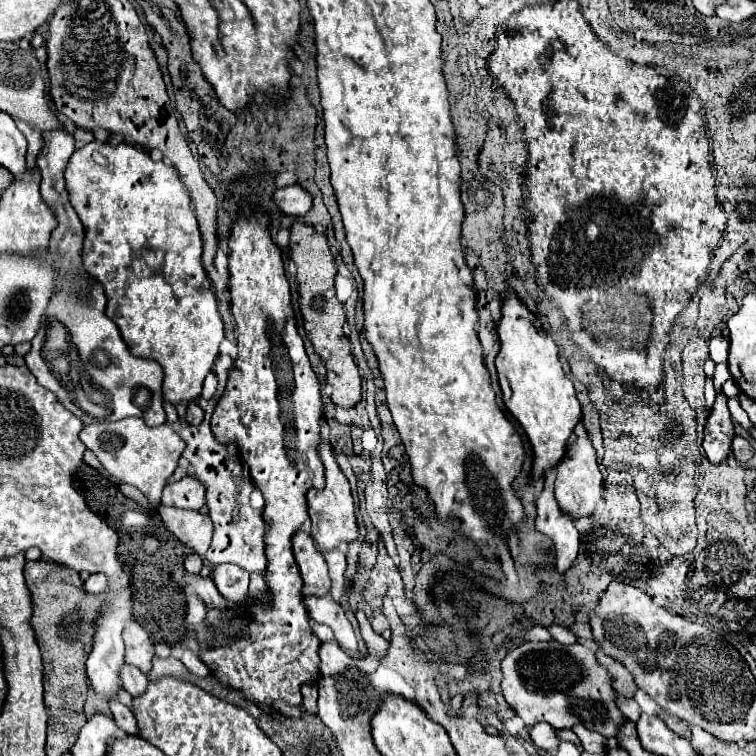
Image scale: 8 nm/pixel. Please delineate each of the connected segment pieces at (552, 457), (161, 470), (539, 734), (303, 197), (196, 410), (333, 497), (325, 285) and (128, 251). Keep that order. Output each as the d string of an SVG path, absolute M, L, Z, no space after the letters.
M508 293L502 303L502 319L498 323L500 353L496 357L496 369L502 389L502 399L512 417L518 419L530 445L534 447L532 481L538 481L546 471L558 467L568 447L568 439L574 427L582 419L582 407L576 399L574 385L566 377L560 361L558 347L552 337L540 329L540 321L520 303L516 293Z
M128 417L118 423L92 423L80 433L80 441L98 457L100 465L122 483L138 487L148 501L160 503L160 493L172 477L178 459L186 447L182 437L170 429L170 425L160 425L148 429L138 417Z
M538 723L534 727L528 727L528 733L530 733L530 739L534 741L534 745L540 749L546 749L546 751L558 747L558 743L560 743L560 739L556 737L556 731L548 723Z
M300 185L278 189L274 193L274 201L286 215L306 215L312 209L312 195Z
M188 403L188 411L186 411L186 421L190 425L200 425L204 419L204 411L196 405L196 403Z
M326 439L318 441L318 453L320 459L324 463L326 469L326 487L324 489L310 489L306 493L308 497L308 515L312 519L312 539L316 541L316 545L326 551L326 549L334 549L334 547L344 547L340 543L350 543L352 539L356 539L356 517L354 517L354 501L350 495L350 485L348 479L344 477L344 473L340 471L334 455L332 455L332 447Z
M294 223L290 229L290 255L298 267L296 279L300 283L300 309L304 317L306 335L312 341L316 353L322 357L326 365L326 379L332 385L332 401L338 407L350 409L362 399L362 379L358 373L358 365L350 351L350 339L344 333L346 325L346 309L344 303L336 297L334 279L336 279L336 263L330 253L330 245L324 233L318 233L312 225Z
M92 141L88 145L84 145L82 149L76 149L74 155L68 161L66 167L66 191L70 197L72 207L76 209L84 231L86 231L86 239L84 239L84 251L82 251L82 261L84 261L84 269L96 277L96 281L104 287L104 293L108 297L108 305L106 305L106 313L108 317L118 325L122 339L126 341L126 345L130 347L130 351L136 357L148 357L154 359L162 365L164 369L164 399L170 403L180 403L180 401L194 401L200 393L202 393L202 381L204 377L210 373L212 363L218 357L218 347L224 341L224 321L218 313L218 301L215 294L210 290L210 279L206 275L206 269L202 265L202 239L200 239L200 231L198 231L198 223L196 223L196 215L190 209L190 197L184 193L184 185L178 179L178 173L174 167L168 167L162 161L152 161L150 151L144 147L136 147L130 143L118 143L118 145L108 145L102 141Z

